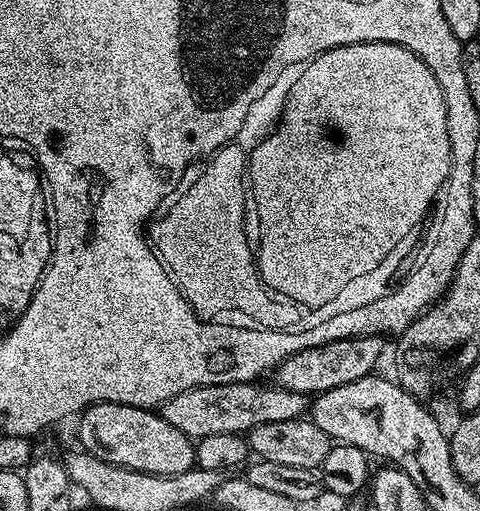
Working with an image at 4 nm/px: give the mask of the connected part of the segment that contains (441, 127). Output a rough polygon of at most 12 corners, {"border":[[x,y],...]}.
{"border":[[390,42],[286,70],[261,267],[318,323],[390,293],[449,180]]}

